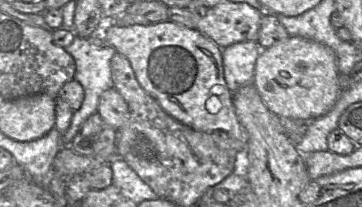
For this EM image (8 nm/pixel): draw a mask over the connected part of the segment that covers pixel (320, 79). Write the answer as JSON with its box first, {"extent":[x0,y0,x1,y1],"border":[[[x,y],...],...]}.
{"extent":[253,36,342,121],"border":[[[289,36],[269,48],[261,48],[253,85],[266,107],[278,117],[311,121],[329,112],[342,90],[335,52],[310,39]]]}

